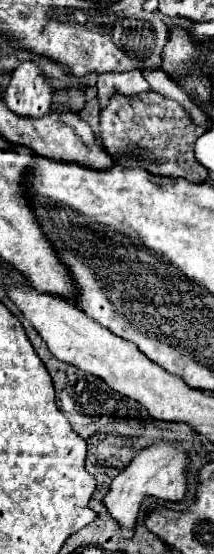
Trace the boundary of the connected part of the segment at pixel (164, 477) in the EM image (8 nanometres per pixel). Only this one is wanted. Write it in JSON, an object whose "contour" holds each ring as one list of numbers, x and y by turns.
{"contour":[[149,444,143,450,139,450,139,454,113,478,109,492,101,500,109,516,121,526,121,536,123,538,135,536,135,522,145,498,153,496,167,502,183,502,187,492,187,472,189,472,189,454,181,446]]}

